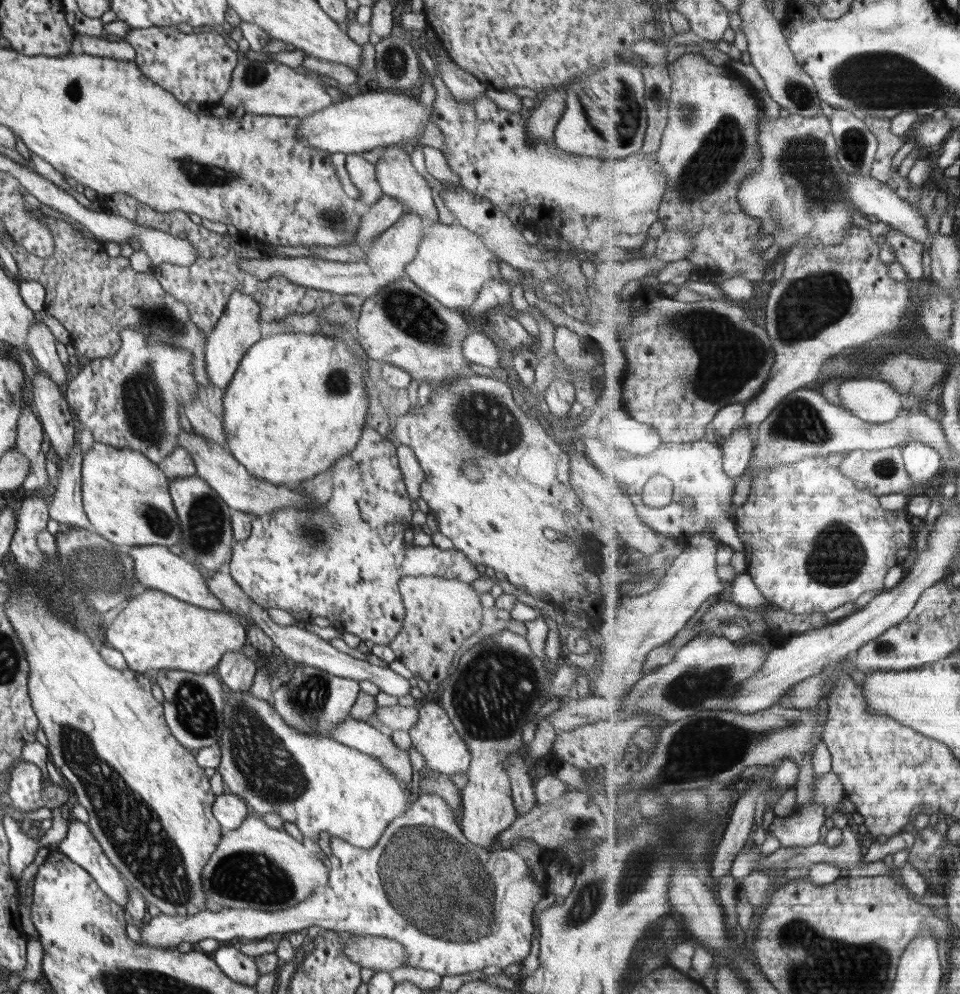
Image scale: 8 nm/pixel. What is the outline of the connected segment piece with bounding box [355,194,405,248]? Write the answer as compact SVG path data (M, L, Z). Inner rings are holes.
M383 194L376 204L361 216L356 235L356 245L362 248L364 242L373 240L390 228L405 212L403 204L394 197Z

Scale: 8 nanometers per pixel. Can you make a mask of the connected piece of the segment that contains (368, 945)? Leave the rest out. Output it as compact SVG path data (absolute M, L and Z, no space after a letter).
M351 936L343 951L362 968L371 968L374 972L388 973L407 966L406 950L388 938Z

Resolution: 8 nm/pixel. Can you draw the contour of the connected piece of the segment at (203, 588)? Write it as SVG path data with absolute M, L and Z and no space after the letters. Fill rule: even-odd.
M160 545L135 546L127 549L126 552L133 558L136 580L142 584L143 588L154 588L200 608L228 612L210 592L205 578L198 571L198 568L184 557L172 553L168 547Z

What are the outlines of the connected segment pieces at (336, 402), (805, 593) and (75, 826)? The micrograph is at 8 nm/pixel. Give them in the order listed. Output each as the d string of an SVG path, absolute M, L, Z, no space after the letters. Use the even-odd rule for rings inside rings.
M281 333L264 336L241 358L230 385L222 394L226 449L253 477L294 487L330 469L352 453L362 436L368 398L362 382L365 370L342 339L318 333Z
M824 455L824 457L808 457L800 463L792 465L780 465L764 471L759 478L754 479L752 484L752 493L749 495L748 501L739 508L737 513L738 530L744 543L747 544L747 559L749 562L749 572L754 576L758 586L764 591L764 594L775 604L782 608L794 612L796 614L806 614L812 612L832 612L848 602L855 602L862 594L873 590L876 594L883 592L886 588L886 576L890 574L892 568L900 566L910 558L910 554L919 551L917 529L912 524L912 514L909 509L897 511L888 510L880 500L880 495L872 492L871 489L863 487L854 479L842 473L842 466L834 468L828 464L828 459L832 455Z
M78 819L67 824L67 835L58 844L58 852L84 868L98 888L120 908L128 904L128 886L120 872L103 853L89 826Z

